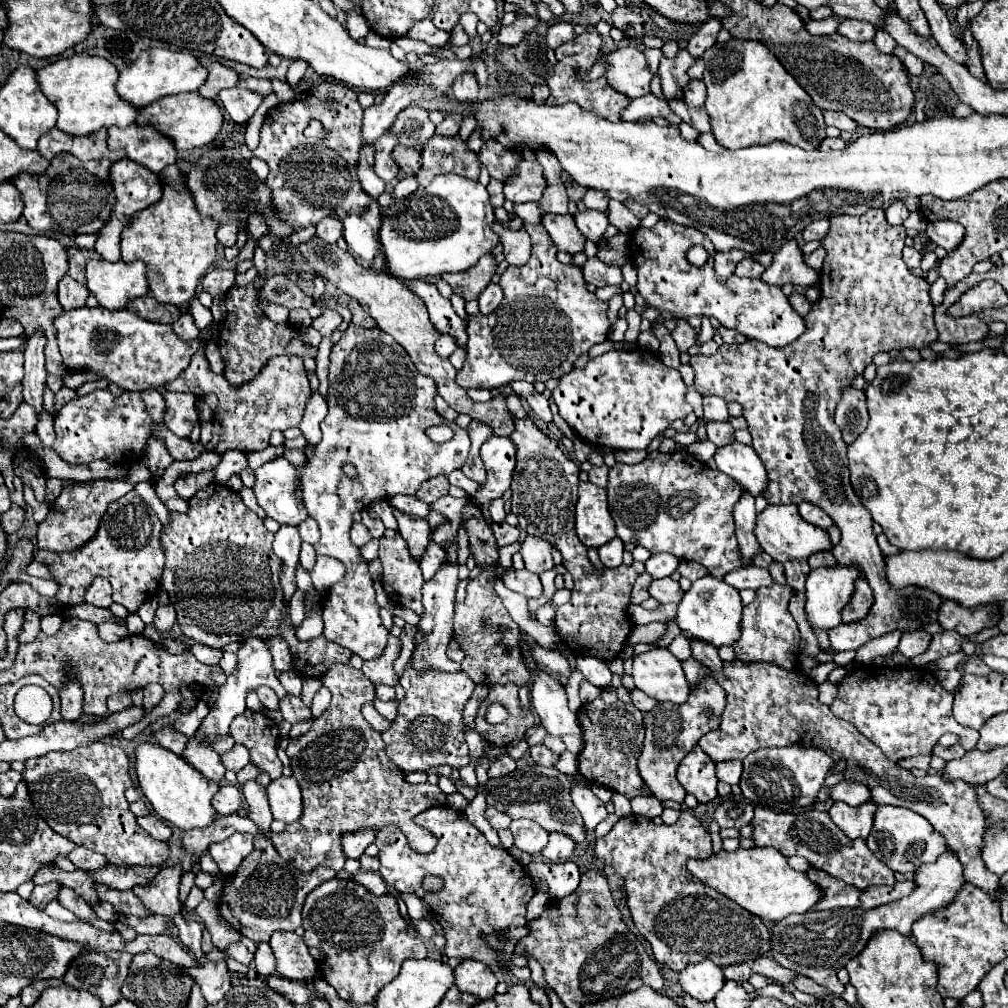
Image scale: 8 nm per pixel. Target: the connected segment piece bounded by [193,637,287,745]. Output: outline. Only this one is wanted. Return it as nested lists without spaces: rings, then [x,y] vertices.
[[[249,637],[241,643],[239,651],[237,651],[237,657],[239,657],[239,663],[235,667],[235,671],[227,677],[227,683],[219,689],[219,699],[213,703],[211,707],[211,713],[203,719],[201,727],[195,731],[193,739],[205,743],[205,745],[211,745],[211,741],[217,741],[217,737],[227,737],[229,735],[229,725],[231,721],[241,715],[245,711],[245,697],[249,691],[257,689],[259,685],[267,685],[271,687],[277,697],[285,697],[285,689],[281,687],[279,679],[275,677],[275,669],[273,669],[273,655],[269,653],[269,639],[265,637]]]

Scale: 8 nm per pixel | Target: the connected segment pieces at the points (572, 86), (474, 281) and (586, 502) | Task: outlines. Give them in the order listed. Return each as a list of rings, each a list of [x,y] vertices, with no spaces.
[[[561,63],[555,65],[555,73],[547,85],[551,95],[547,97],[545,105],[563,105],[571,101],[607,121],[621,121],[621,111],[631,101],[625,97],[625,93],[617,93],[613,87],[609,87],[605,77],[595,81],[571,79],[571,69],[563,67]]]
[[[487,253],[485,257],[481,257],[481,261],[477,261],[477,265],[473,265],[473,269],[467,269],[465,273],[443,273],[441,279],[445,279],[451,285],[455,295],[463,297],[465,301],[471,301],[477,299],[479,293],[489,285],[495,271],[495,255]]]
[[[589,481],[579,483],[575,531],[587,547],[601,547],[615,537],[615,521],[607,507],[607,491]]]

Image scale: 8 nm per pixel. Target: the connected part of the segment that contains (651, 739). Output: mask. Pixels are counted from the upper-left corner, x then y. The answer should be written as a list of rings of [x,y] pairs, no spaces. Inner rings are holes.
[[[705,675],[701,681],[695,683],[695,687],[689,693],[689,699],[683,705],[661,703],[655,709],[643,713],[643,723],[647,733],[645,733],[645,745],[639,755],[637,767],[645,785],[651,789],[651,793],[657,799],[671,799],[671,801],[683,803],[687,791],[681,787],[681,783],[675,777],[677,765],[705,733],[721,725],[723,711],[725,711],[725,691],[711,675]]]

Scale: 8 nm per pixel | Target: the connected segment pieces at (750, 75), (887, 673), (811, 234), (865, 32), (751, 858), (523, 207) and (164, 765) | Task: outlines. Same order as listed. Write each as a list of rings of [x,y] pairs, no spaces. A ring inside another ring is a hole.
[[[731,37],[723,45],[713,45],[701,57],[705,61],[703,83],[707,87],[705,109],[711,117],[713,135],[727,149],[743,149],[755,143],[787,141],[805,151],[817,149],[825,137],[823,111],[797,85],[787,69],[759,41]]]
[[[867,667],[851,669],[839,683],[839,695],[831,703],[835,717],[849,721],[873,745],[877,745],[889,761],[907,759],[913,755],[931,755],[937,739],[945,733],[955,733],[967,741],[971,751],[979,741],[979,731],[959,725],[953,717],[953,693],[947,693],[935,677],[925,669],[881,669],[875,673]]]
[[[817,219],[813,223],[809,223],[805,229],[803,229],[803,239],[805,241],[821,241],[829,231],[829,219]]]
[[[841,19],[837,33],[843,35],[843,37],[847,37],[847,39],[851,39],[851,41],[871,41],[873,35],[875,35],[875,29],[867,21]]]
[[[753,847],[737,851],[719,851],[705,861],[689,859],[687,869],[705,885],[717,889],[725,897],[753,915],[759,915],[765,923],[777,923],[791,913],[807,913],[821,899],[821,891],[815,883],[789,867],[787,857],[771,847]]]
[[[521,203],[521,205],[515,205],[515,213],[523,219],[523,223],[531,223],[531,225],[541,223],[539,203]]]
[[[143,743],[135,749],[135,771],[139,779],[139,787],[153,805],[153,811],[167,823],[179,827],[181,831],[189,831],[195,827],[207,827],[217,817],[217,811],[211,805],[213,795],[219,785],[201,777],[193,765],[189,765],[181,755],[169,753],[155,743]]]

